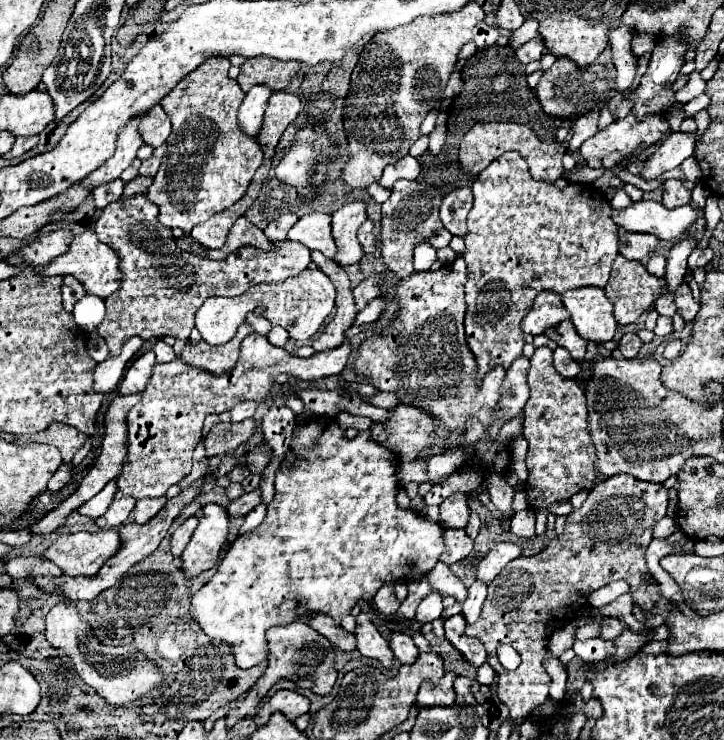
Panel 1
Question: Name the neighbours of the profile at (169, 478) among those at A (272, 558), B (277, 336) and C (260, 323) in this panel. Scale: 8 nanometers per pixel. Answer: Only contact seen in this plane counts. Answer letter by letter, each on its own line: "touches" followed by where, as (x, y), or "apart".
A: apart
B: touches (273, 344)
C: touches (259, 334)

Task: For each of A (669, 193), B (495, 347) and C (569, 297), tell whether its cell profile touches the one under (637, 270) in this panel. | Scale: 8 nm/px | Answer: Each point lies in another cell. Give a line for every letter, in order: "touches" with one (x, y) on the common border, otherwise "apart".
A: apart
B: touches (610, 271)
C: touches (612, 306)

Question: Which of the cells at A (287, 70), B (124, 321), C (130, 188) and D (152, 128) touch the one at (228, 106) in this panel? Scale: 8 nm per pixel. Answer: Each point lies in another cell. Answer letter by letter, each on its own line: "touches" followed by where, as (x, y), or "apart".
A: touches (240, 86)
B: touches (158, 212)
C: touches (149, 185)
D: touches (170, 121)

